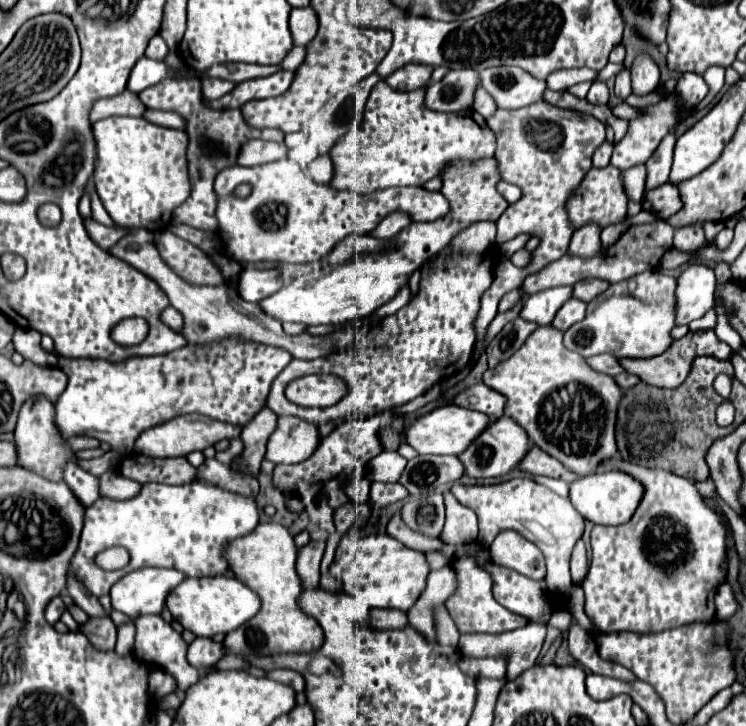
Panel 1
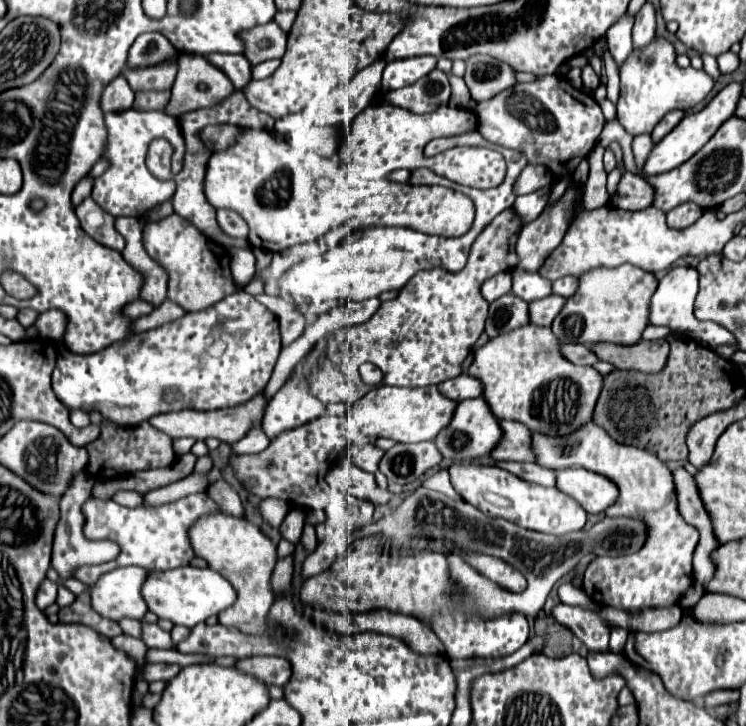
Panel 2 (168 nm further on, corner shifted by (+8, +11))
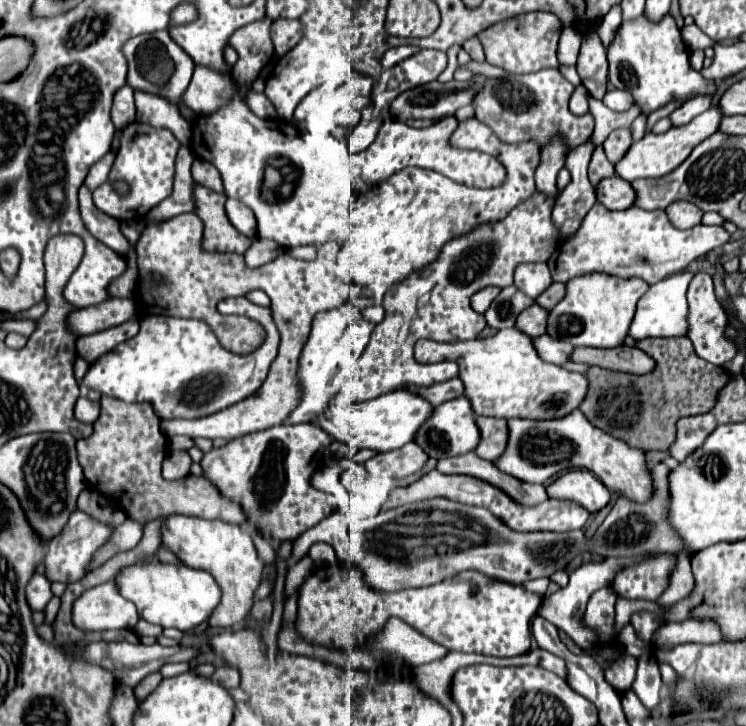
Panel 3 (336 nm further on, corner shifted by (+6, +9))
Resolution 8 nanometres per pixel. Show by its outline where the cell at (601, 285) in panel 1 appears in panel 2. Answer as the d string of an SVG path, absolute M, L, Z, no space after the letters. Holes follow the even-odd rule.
M560 277L558 281L552 283L552 293L562 295L562 297L572 297L578 289L578 279L576 277Z

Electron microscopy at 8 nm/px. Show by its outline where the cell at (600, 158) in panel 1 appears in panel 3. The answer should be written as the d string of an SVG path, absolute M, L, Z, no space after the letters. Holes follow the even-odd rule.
M618 5L618 7L612 7L612 9L610 9L610 13L602 19L602 25L600 25L600 29L598 29L598 35L600 35L602 45L604 45L606 51L608 51L610 43L612 43L614 33L616 33L616 29L620 27L620 23L622 23L622 17L620 17L620 5Z

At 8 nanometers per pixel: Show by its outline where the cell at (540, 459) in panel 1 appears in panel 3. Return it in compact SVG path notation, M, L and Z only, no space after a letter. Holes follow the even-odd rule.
M476 417L480 425L480 447L476 447L476 455L488 459L488 461L498 461L502 451L508 445L508 423L504 419L492 419L492 417Z

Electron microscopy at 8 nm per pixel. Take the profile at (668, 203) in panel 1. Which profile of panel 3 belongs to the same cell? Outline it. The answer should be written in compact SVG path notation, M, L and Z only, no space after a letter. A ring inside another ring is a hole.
M618 175L600 181L600 185L596 187L596 197L604 207L614 211L630 209L636 203L636 191L628 181L620 179Z

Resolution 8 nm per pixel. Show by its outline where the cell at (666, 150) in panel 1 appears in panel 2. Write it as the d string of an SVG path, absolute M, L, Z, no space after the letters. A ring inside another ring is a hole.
M674 109L674 111L666 113L666 117L662 117L662 121L658 121L658 125L654 127L654 131L652 131L652 141L658 143L664 135L668 135L668 133L682 121L682 117L684 117L684 111L682 111L682 109Z

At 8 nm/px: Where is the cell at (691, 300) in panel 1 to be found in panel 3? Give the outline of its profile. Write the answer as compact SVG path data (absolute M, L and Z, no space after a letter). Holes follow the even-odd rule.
M682 271L662 279L660 283L652 285L638 303L634 323L630 327L630 337L646 339L646 337L680 337L688 335L688 285L692 281L692 273Z

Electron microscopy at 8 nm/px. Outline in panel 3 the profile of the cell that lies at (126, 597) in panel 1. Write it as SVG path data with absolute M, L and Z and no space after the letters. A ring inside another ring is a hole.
M108 581L84 591L72 609L74 623L84 631L104 629L132 629L136 625L136 605L124 599L116 581Z

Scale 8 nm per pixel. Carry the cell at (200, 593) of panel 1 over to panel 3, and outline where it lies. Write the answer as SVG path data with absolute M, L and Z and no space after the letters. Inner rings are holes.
M152 563L152 567L132 565L116 577L116 583L120 583L120 595L138 607L142 619L160 627L176 627L180 631L190 631L204 623L222 599L220 585L210 573L186 567L182 563Z

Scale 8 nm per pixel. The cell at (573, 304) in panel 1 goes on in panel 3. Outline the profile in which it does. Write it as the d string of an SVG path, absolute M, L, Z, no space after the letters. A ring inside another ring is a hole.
M534 303L532 307L524 309L518 315L516 327L524 333L528 333L530 337L540 337L546 333L546 321L548 321L548 311L544 307L540 307L538 303Z

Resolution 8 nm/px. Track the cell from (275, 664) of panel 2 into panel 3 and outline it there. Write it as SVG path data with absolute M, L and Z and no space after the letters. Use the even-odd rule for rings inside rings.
M218 667L218 669L214 671L212 679L216 679L218 683L222 683L222 685L228 687L228 689L240 687L240 673L238 673L238 669L234 669L234 667Z

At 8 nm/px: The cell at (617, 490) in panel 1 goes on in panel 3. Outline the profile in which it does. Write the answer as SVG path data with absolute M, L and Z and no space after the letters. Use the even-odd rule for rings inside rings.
M572 469L548 485L554 499L570 499L584 505L590 513L604 509L610 501L608 489L588 469Z

